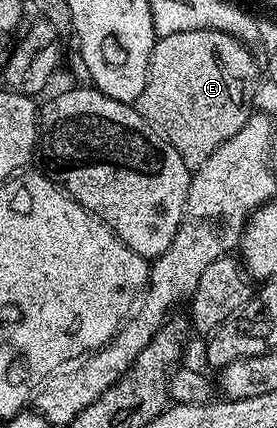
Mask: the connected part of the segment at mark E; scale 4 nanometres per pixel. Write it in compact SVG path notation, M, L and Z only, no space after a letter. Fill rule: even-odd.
M206 27L181 33L160 35L155 40L155 48L149 61L149 73L141 97L133 104L143 120L155 128L163 138L181 153L181 161L189 168L201 166L216 149L225 145L241 125L253 113L255 86L261 83L261 67L251 56L252 48L234 39L229 33L221 33Z

